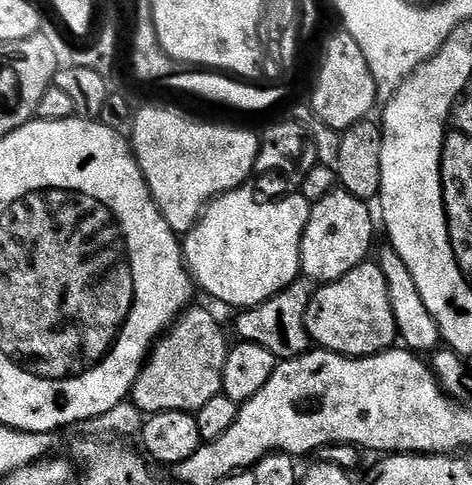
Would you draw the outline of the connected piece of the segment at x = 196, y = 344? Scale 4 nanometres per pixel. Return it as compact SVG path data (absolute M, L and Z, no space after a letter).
M187 307L151 347L134 382L132 401L143 414L189 412L196 414L212 398L222 395L226 332L206 308Z

